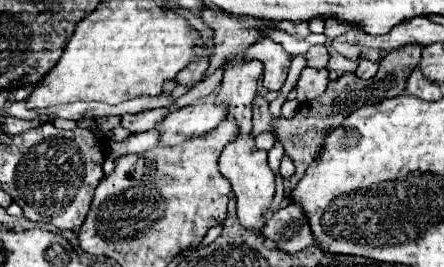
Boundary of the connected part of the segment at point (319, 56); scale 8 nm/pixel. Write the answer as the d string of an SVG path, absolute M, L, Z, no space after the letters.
M321 44L311 46L311 48L307 50L307 54L303 54L303 56L305 56L305 60L307 60L307 66L309 66L309 68L317 68L317 70L327 68L329 52L327 52L327 48L325 48L325 46L321 46Z

